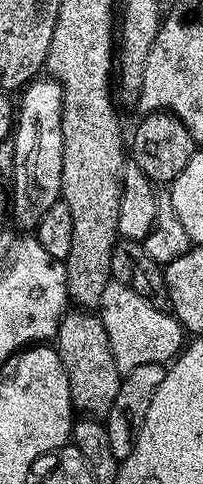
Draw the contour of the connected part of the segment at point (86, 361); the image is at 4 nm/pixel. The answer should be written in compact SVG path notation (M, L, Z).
M90 310L63 312L58 322L56 347L64 366L64 374L68 374L71 405L83 417L104 418L112 410L112 402L116 402L123 373L116 366L116 358L112 358L112 346L108 346L108 330L104 330L101 315Z

